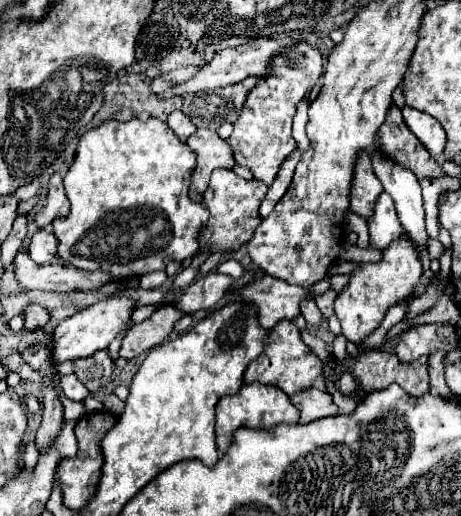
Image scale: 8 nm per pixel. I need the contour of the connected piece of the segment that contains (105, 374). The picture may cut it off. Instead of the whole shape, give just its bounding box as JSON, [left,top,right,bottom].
[73,350,113,392]

